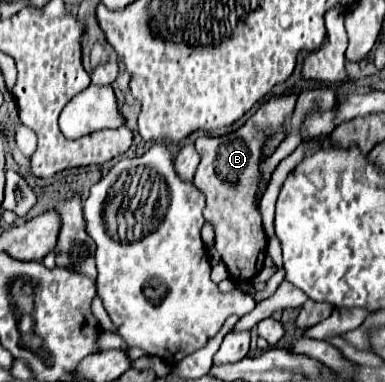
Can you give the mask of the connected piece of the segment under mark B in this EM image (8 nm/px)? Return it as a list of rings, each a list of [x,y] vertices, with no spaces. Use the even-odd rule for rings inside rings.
[[[280,95],[268,99],[260,109],[236,131],[222,137],[198,137],[196,151],[200,153],[200,165],[196,169],[194,185],[206,197],[204,221],[214,227],[214,249],[230,271],[234,283],[252,281],[262,269],[266,255],[266,235],[262,231],[260,209],[256,207],[256,189],[260,179],[260,147],[268,133],[278,131],[282,123],[292,115],[296,105],[294,95]]]

